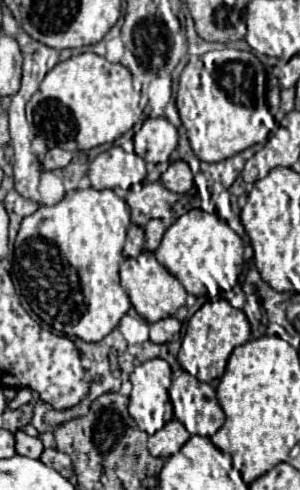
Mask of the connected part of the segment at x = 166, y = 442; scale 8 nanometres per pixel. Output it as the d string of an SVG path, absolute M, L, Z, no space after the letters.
M173 419L159 433L155 433L155 435L149 437L149 453L153 457L167 459L173 453L177 453L185 445L185 441L189 441L189 437L191 435L183 427L183 423L179 423L177 419Z

